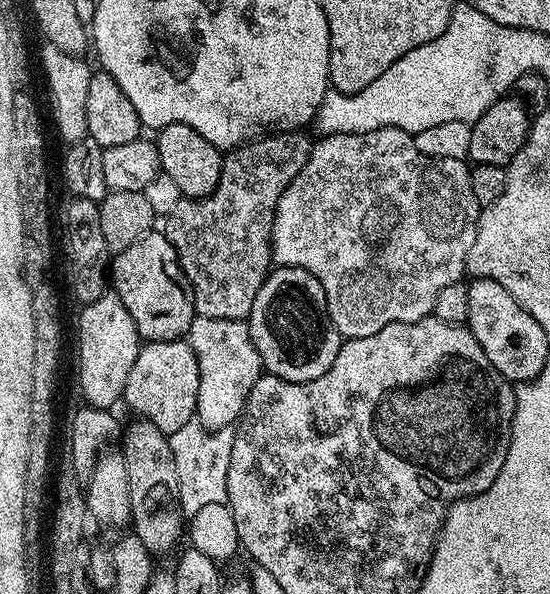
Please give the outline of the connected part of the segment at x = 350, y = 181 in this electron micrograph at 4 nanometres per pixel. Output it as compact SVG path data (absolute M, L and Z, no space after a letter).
M389 126L363 134L327 134L321 140L323 142L313 143L310 159L304 164L302 171L294 177L292 184L284 188L284 196L280 196L278 201L270 237L273 261L278 266L304 268L312 272L316 280L320 280L320 288L324 288L330 313L329 321L342 333L343 339L372 336L372 332L380 332L380 328L393 322L415 322L421 318L431 317L436 296L440 296L440 291L448 288L448 284L463 281L468 252L472 248L472 240L476 240L480 207L476 196L472 196L470 166L463 160L440 160L424 156L420 148L416 148L412 135L399 126Z

